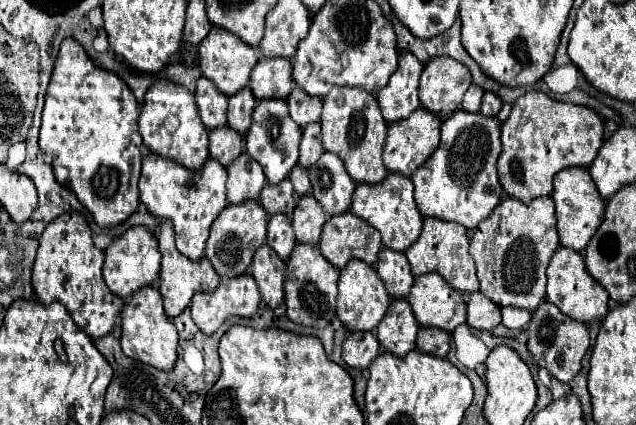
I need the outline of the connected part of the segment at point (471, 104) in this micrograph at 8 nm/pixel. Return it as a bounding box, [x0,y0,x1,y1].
[462,83,484,113]

